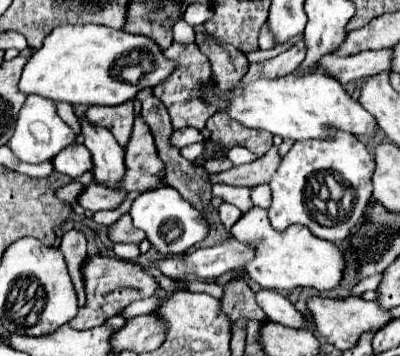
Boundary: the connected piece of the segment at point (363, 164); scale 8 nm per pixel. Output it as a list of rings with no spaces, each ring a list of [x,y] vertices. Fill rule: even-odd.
[[[338,130],[330,140],[300,140],[300,142],[294,142],[294,146],[282,158],[280,168],[276,170],[276,174],[270,180],[272,204],[268,208],[268,216],[270,216],[272,226],[276,230],[284,230],[292,224],[302,224],[314,236],[318,236],[322,240],[330,240],[330,242],[344,240],[350,234],[350,230],[354,228],[354,224],[358,224],[368,200],[372,198],[372,184],[370,184],[372,172],[374,172],[374,160],[370,156],[370,152],[350,132]],[[320,172],[336,172],[348,184],[348,188],[354,194],[354,206],[352,206],[350,218],[344,218],[334,226],[322,226],[320,222],[316,222],[314,216],[310,214],[310,208],[308,208],[308,190],[306,188],[308,188],[310,180],[318,180]]]

